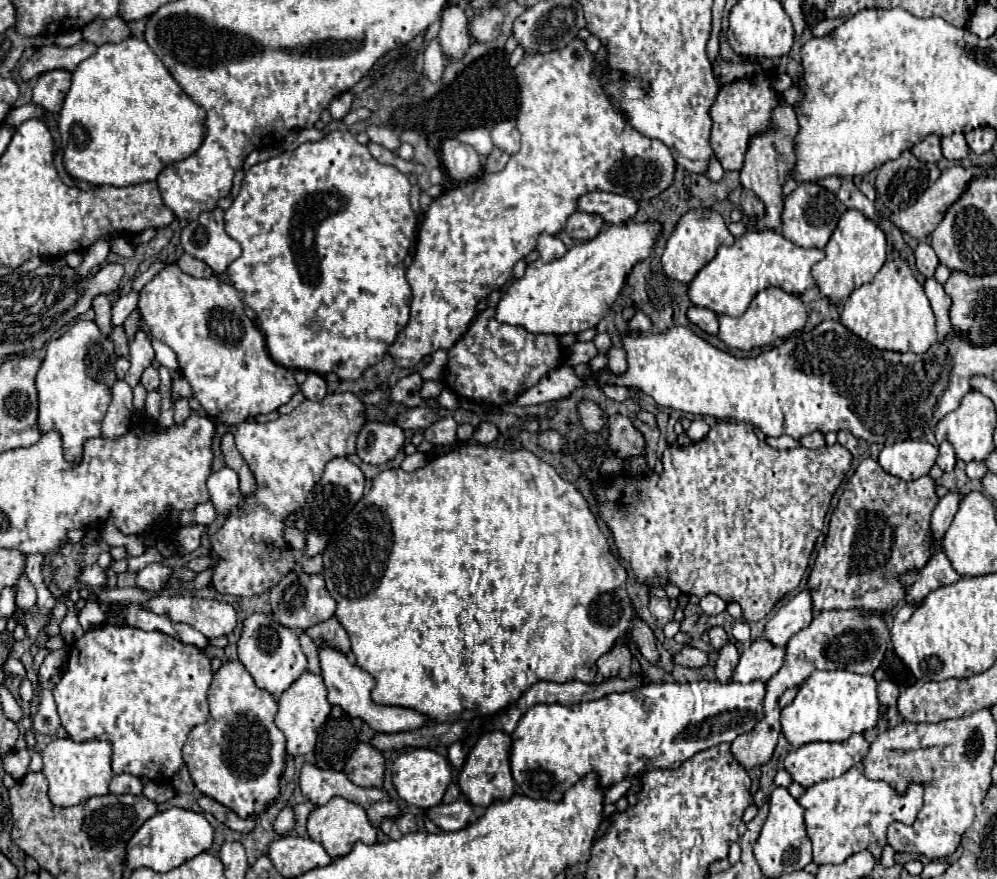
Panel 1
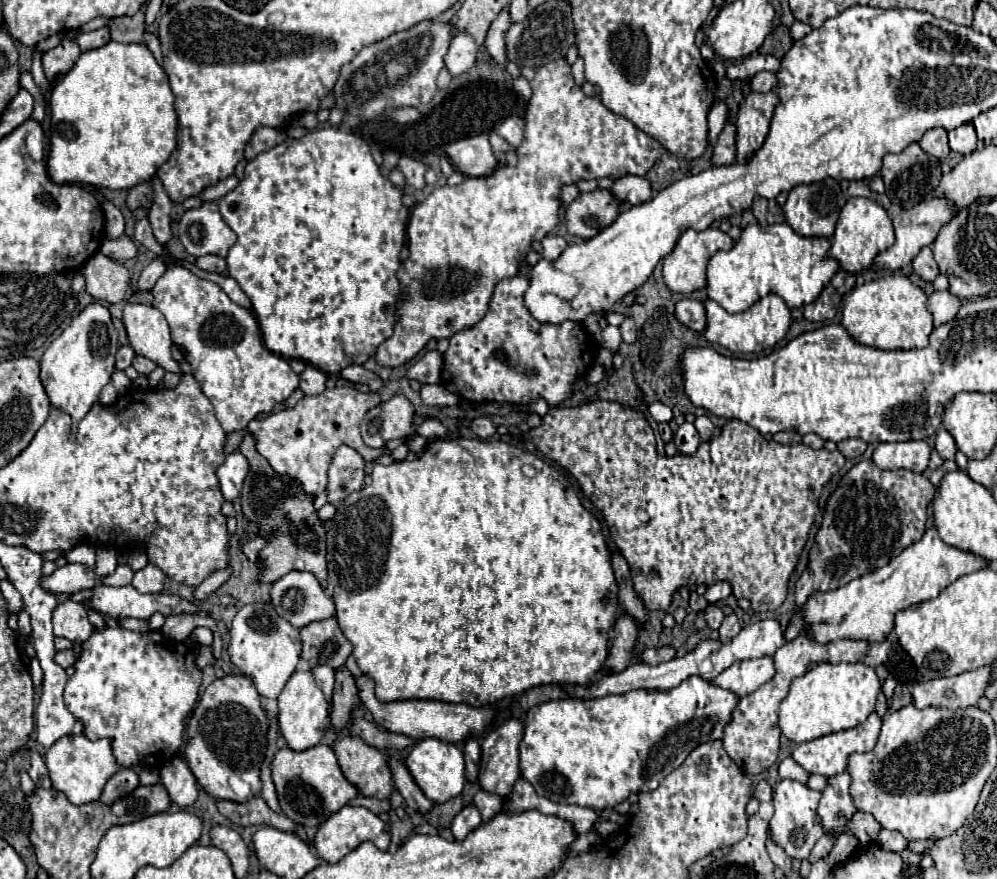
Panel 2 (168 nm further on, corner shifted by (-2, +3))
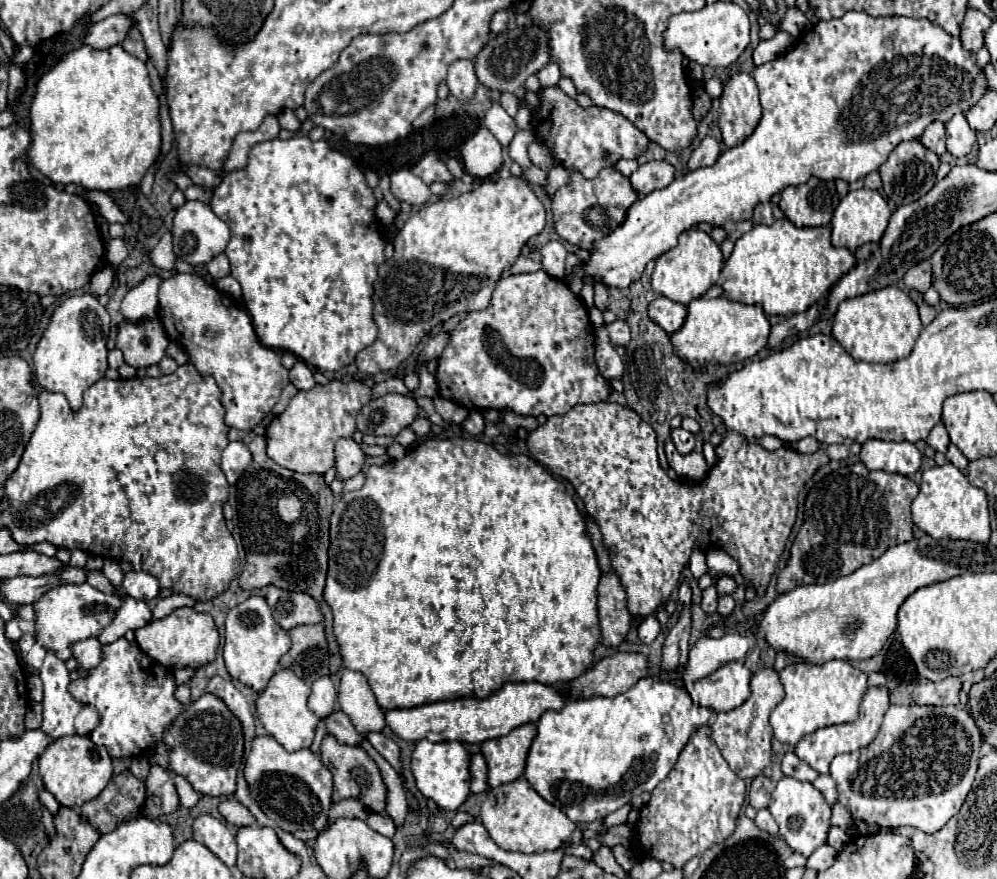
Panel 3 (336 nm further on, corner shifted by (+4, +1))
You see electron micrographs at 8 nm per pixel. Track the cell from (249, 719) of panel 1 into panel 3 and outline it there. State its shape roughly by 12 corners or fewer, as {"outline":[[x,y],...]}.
{"outline":[[213,693],[165,731],[171,771],[231,797],[243,727]]}

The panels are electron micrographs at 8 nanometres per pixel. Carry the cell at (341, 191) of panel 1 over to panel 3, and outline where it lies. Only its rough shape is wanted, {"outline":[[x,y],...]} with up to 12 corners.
{"outline":[[257,143],[213,191],[261,343],[319,371],[377,337],[363,169]]}

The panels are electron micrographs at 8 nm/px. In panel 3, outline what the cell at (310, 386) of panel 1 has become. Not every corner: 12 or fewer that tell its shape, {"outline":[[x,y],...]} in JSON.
{"outline":[[297,361],[289,371],[291,383],[301,389],[313,389],[315,379],[307,363]]}

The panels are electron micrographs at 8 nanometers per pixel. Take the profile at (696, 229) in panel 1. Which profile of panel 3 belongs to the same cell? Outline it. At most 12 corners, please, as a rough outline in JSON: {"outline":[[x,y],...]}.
{"outline":[[701,229],[679,235],[653,291],[687,305],[719,279],[723,255]]}

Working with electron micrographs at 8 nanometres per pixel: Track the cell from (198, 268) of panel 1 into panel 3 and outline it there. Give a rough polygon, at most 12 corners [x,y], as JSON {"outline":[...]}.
{"outline":[[221,253],[207,263],[213,279],[229,275],[229,261]]}

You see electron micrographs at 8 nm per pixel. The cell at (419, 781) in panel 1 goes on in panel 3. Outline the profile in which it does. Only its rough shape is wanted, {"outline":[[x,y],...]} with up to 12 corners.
{"outline":[[417,741],[411,771],[423,797],[455,811],[469,797],[459,741]]}

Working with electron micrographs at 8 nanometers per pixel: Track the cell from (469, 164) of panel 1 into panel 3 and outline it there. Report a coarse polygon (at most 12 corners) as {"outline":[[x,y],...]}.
{"outline":[[479,129],[459,149],[465,173],[495,175],[503,163],[501,145]]}

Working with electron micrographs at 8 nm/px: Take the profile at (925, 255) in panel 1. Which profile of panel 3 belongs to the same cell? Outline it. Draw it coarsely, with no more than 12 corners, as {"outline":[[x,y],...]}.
{"outline":[[931,263],[911,267],[903,277],[909,289],[925,293],[931,287]]}

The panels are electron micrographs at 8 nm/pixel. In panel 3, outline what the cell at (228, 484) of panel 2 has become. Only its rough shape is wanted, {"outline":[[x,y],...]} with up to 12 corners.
{"outline":[[233,441],[221,457],[221,471],[229,485],[251,463],[245,443]]}

